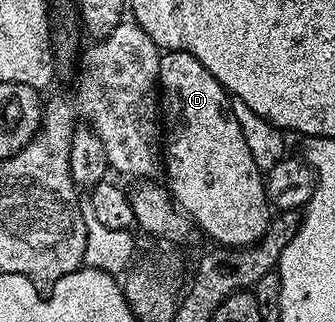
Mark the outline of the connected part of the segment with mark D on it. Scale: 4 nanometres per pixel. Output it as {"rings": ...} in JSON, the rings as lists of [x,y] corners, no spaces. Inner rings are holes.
{"rings":[[[168,51],[159,61],[160,103],[164,108],[164,161],[168,190],[177,206],[188,216],[199,232],[202,231],[220,247],[250,247],[264,237],[270,227],[272,206],[266,196],[266,180],[258,170],[240,124],[233,116],[231,96],[196,61],[192,53]]]}

